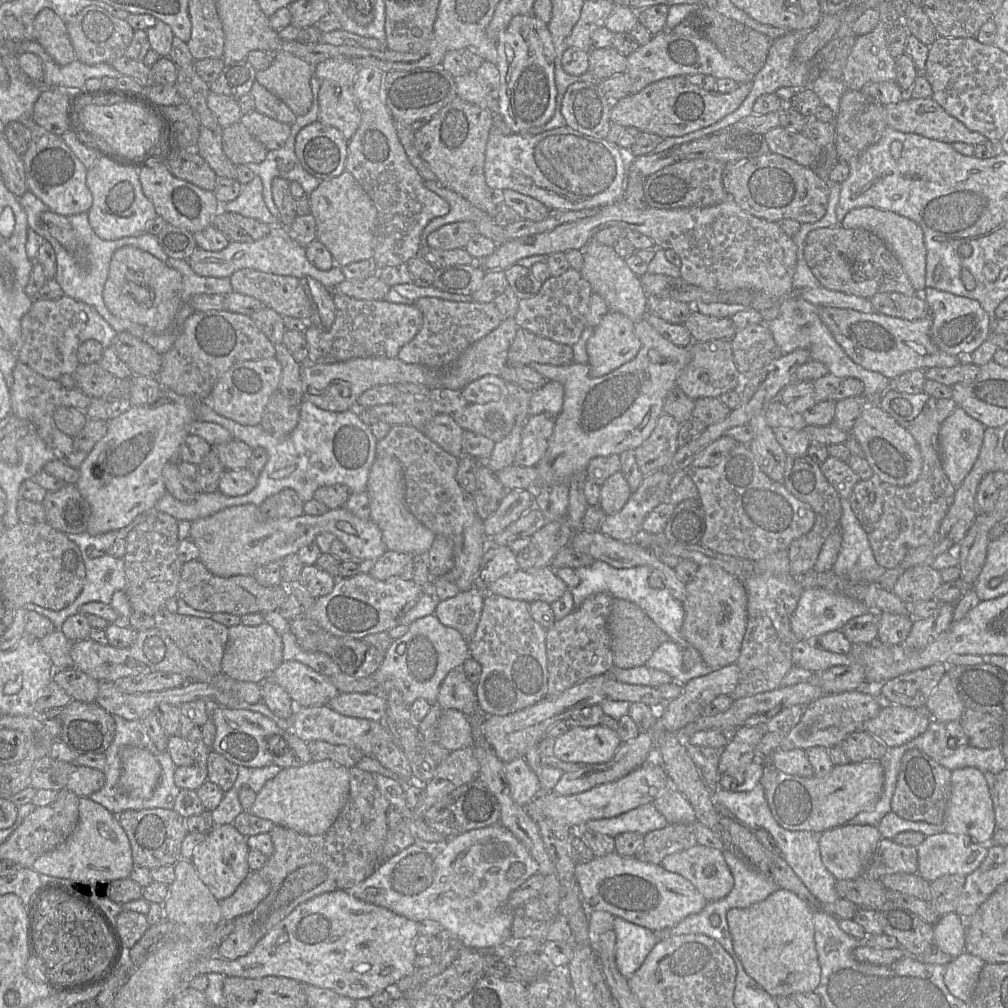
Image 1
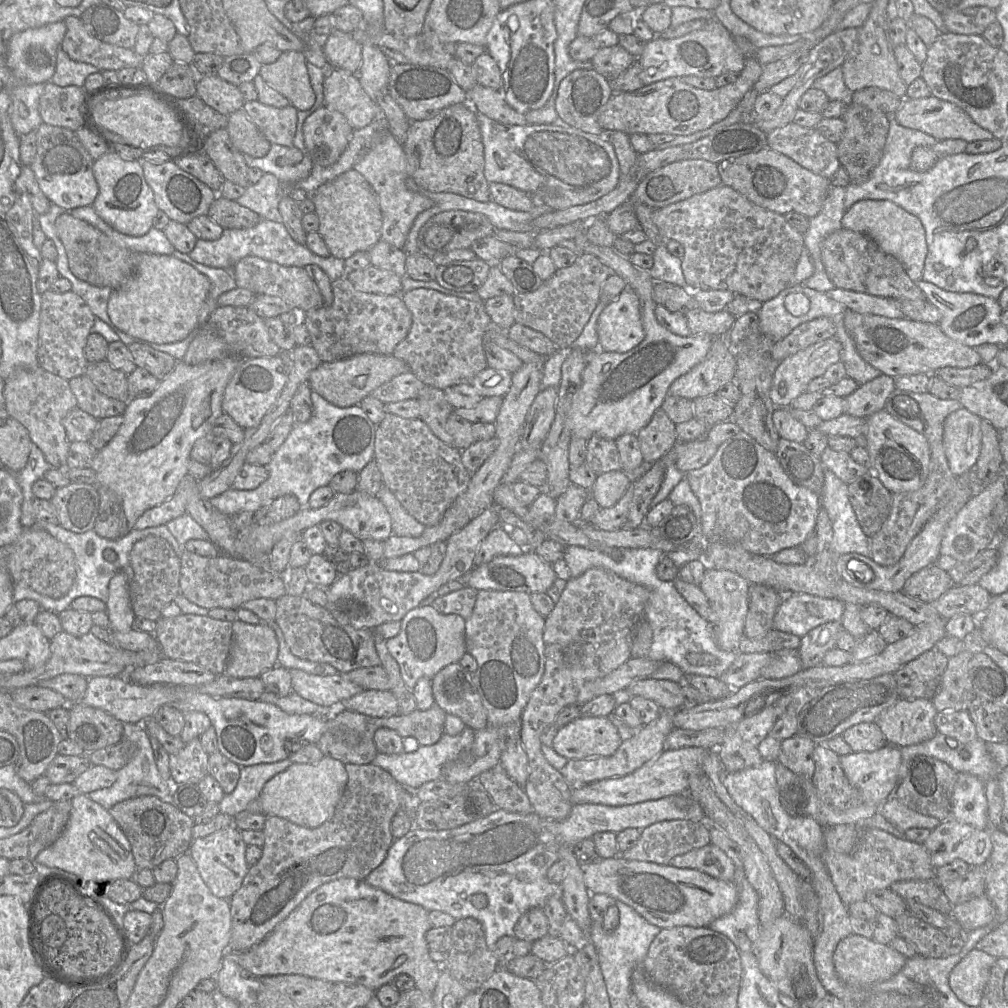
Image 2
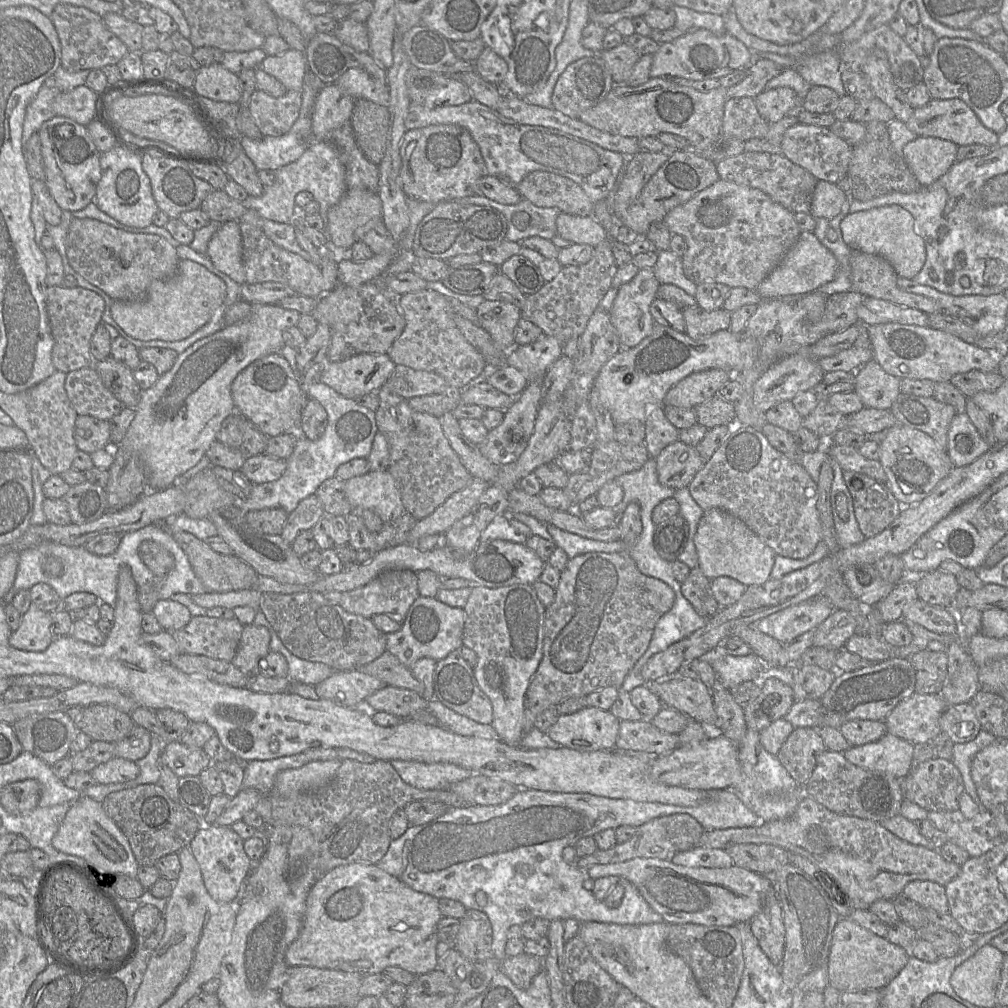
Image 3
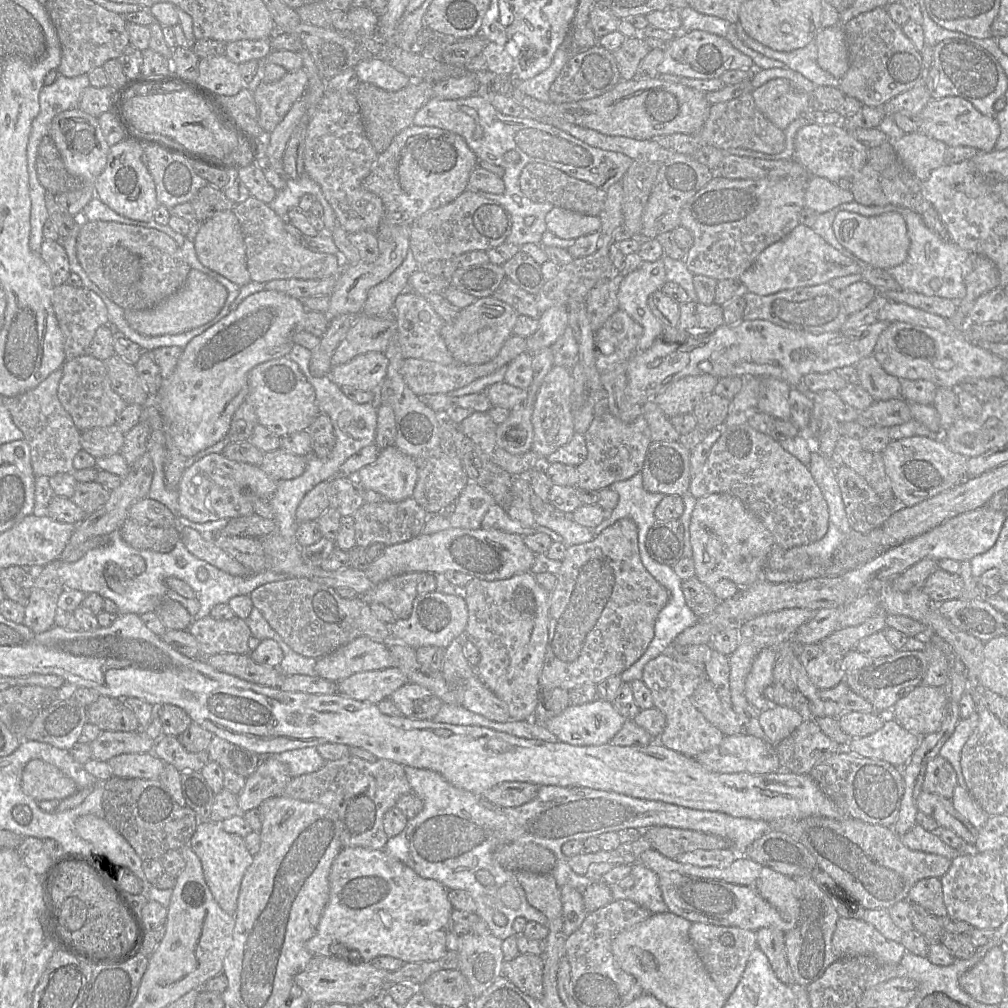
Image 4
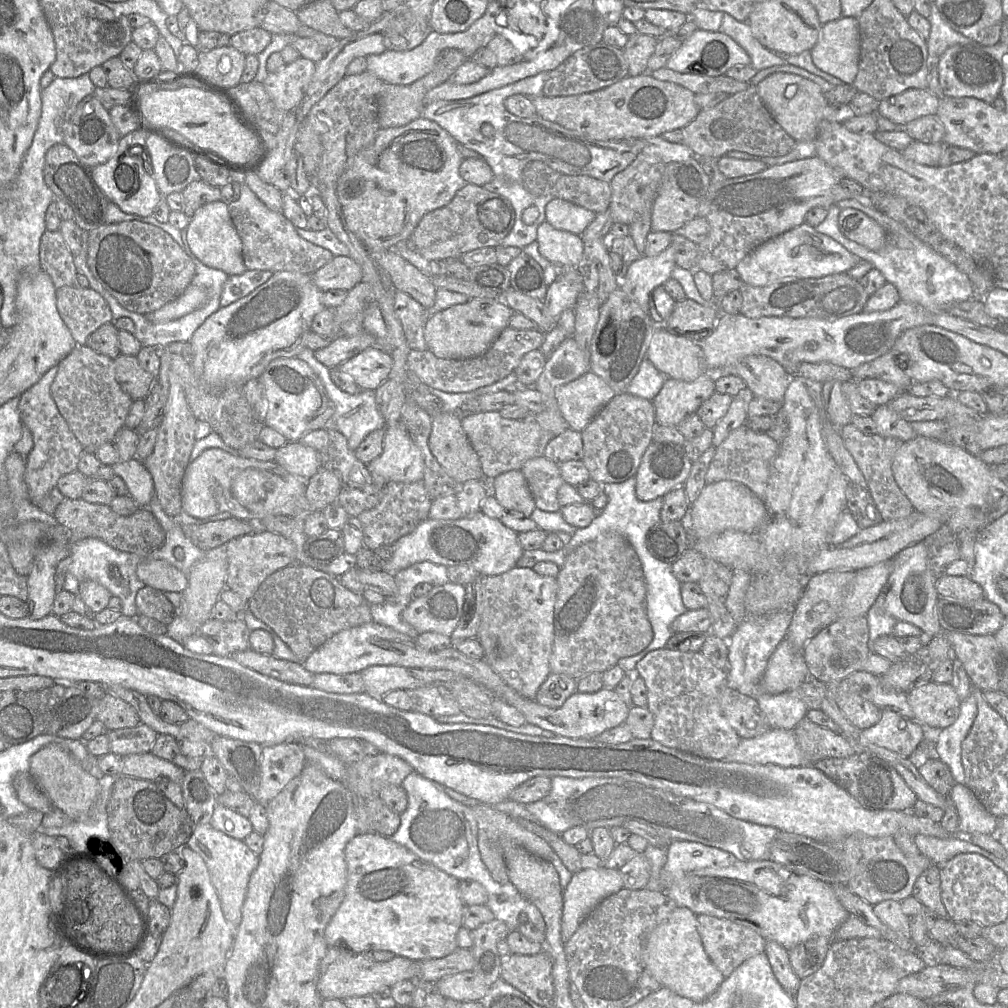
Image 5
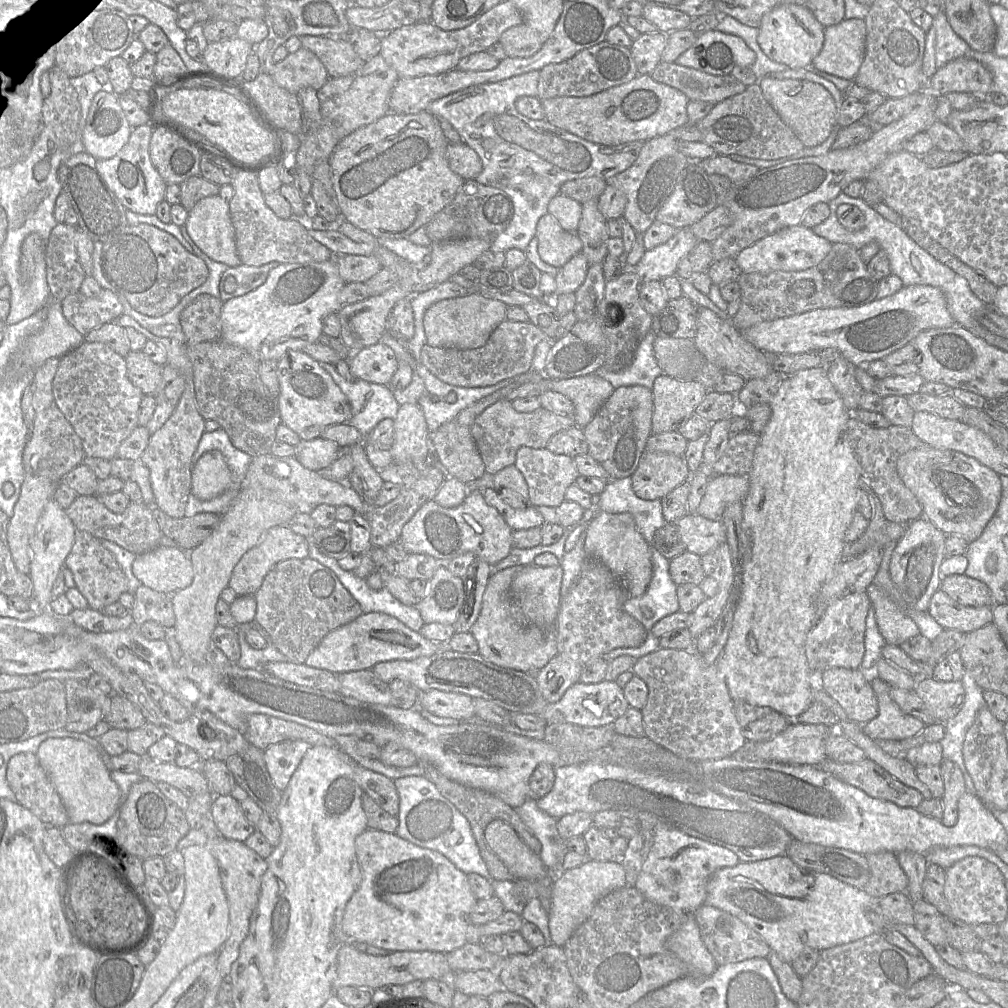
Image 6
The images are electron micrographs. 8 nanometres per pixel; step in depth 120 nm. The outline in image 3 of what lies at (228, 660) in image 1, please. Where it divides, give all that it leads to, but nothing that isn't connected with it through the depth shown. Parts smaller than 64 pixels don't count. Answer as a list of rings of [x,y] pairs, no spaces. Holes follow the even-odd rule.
[[[245,625],[232,664],[246,675],[257,673],[258,662],[270,651],[270,634],[263,626]]]

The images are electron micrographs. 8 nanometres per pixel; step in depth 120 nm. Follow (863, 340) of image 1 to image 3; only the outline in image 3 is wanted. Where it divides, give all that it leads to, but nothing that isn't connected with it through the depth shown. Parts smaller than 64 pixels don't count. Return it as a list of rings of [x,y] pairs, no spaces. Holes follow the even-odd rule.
[[[885,323],[867,327],[873,359],[882,369],[900,379],[929,379],[948,382],[958,373],[971,370],[993,372],[998,368],[998,352],[970,344],[961,338],[929,326]]]

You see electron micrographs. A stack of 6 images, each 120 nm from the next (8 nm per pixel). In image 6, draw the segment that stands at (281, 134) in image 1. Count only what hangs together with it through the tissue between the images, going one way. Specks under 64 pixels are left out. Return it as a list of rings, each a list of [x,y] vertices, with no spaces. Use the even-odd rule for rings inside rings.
[[[304,47],[275,63],[270,75],[277,85],[293,94],[306,87],[318,91],[330,78],[320,59]]]

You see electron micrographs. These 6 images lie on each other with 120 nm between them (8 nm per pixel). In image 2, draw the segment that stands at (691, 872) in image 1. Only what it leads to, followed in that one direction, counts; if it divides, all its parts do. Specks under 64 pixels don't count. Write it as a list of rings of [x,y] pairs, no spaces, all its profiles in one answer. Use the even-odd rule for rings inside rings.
[[[711,843],[675,856],[669,865],[677,868],[696,869],[723,881],[733,881],[735,873],[735,865],[732,860],[719,847]]]

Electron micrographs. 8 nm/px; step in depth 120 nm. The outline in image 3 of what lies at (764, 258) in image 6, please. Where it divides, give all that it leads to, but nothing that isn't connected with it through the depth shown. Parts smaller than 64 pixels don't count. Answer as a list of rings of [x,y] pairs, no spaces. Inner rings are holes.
[[[802,231],[797,242],[785,254],[779,265],[760,283],[756,291],[762,299],[807,294],[832,281],[837,269],[838,261],[833,253],[813,232]]]

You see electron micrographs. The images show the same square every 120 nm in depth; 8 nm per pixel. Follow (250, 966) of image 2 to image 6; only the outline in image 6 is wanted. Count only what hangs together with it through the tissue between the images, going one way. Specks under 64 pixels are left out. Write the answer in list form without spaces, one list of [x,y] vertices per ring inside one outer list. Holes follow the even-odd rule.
[[[366,829],[356,838],[355,850],[362,872],[362,881],[345,907],[342,919],[342,930],[347,938],[347,943],[345,944],[364,942],[378,948],[388,950],[389,952],[434,951],[447,954],[463,947],[467,943],[466,932],[470,924],[469,916],[478,900],[471,890],[467,874],[459,870],[448,858],[437,851],[422,848],[412,842],[409,842],[408,840],[400,838],[396,833],[387,833],[374,829]]]

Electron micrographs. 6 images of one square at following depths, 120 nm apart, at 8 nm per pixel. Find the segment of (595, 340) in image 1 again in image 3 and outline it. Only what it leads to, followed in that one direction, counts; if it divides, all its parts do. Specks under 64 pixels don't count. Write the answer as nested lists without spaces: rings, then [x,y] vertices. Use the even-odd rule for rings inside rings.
[[[644,268],[640,269],[629,282],[617,289],[609,315],[619,338],[620,349],[634,347],[652,333],[654,320],[649,308],[656,298],[659,285],[653,268]]]

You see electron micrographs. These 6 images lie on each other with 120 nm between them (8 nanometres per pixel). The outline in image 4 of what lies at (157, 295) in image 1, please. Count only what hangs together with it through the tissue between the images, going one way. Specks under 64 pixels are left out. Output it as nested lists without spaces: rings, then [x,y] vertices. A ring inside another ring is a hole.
[[[190,269],[183,286],[173,295],[153,308],[124,312],[129,326],[146,336],[175,335],[202,326],[212,320],[222,309],[227,299],[226,288],[212,277]]]

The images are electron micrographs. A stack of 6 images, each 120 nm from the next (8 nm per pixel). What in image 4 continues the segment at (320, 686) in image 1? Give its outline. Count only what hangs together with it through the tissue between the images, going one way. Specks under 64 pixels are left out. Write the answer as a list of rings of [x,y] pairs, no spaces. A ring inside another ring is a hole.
[[[396,667],[358,672],[337,683],[337,692],[346,697],[378,704],[407,683],[407,678]]]

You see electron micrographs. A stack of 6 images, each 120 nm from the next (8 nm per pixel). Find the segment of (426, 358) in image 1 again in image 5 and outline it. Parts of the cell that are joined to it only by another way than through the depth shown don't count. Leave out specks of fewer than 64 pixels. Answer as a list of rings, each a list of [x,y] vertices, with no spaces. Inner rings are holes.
[[[396,291],[394,309],[401,322],[410,350],[427,350],[424,330],[427,320],[426,309],[408,294]]]

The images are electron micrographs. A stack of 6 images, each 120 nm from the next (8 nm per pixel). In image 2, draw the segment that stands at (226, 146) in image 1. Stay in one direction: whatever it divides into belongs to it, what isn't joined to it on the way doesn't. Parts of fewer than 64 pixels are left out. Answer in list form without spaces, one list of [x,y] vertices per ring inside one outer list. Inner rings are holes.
[[[243,108],[228,116],[226,129],[232,145],[243,155],[262,158],[269,152],[270,142],[259,131]]]

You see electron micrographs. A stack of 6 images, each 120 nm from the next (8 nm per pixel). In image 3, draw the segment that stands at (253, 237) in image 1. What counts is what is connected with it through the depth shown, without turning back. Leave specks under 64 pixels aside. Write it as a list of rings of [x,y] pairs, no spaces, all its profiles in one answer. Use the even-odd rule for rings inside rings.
[[[224,190],[212,191],[201,203],[200,209],[210,221],[220,223],[239,221],[247,210],[242,203],[231,198]]]

